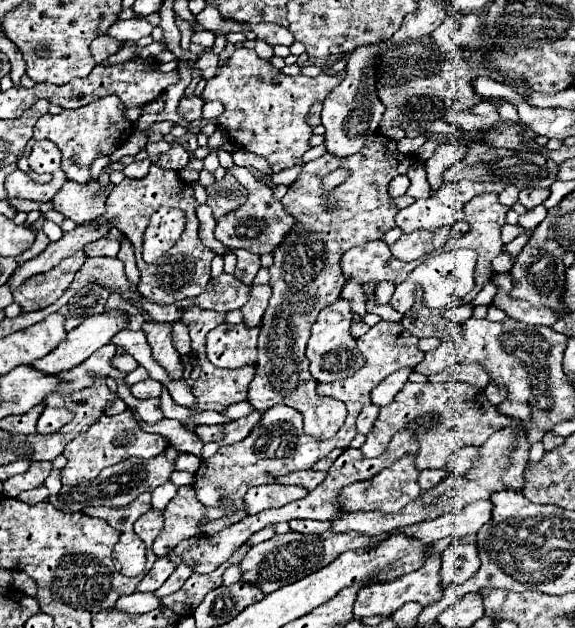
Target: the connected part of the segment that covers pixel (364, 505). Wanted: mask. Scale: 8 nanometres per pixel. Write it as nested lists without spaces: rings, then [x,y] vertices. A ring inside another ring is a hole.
[[[404,455],[398,461],[394,461],[390,467],[380,471],[368,481],[352,483],[340,491],[340,505],[346,511],[382,511],[382,513],[396,513],[404,505],[408,505],[412,499],[416,499],[422,489],[418,485],[418,469],[414,465],[416,455]]]

